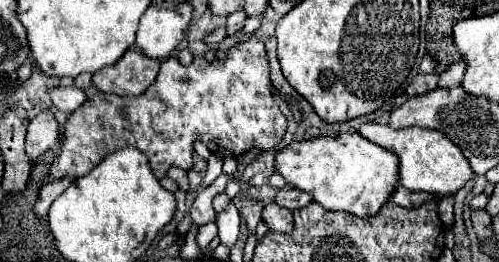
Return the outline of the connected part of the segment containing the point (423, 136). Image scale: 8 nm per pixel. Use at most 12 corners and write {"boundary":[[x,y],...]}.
{"boundary":[[362,124],[358,134],[400,158],[412,192],[454,196],[466,156],[442,132]]}

